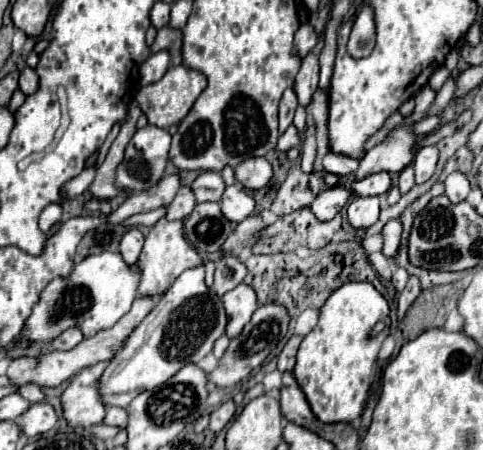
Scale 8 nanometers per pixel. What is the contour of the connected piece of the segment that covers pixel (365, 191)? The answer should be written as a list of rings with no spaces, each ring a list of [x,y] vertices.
[[[379,172],[373,176],[367,176],[359,182],[353,182],[351,190],[357,196],[379,196],[385,194],[391,188],[391,176],[387,172]]]

